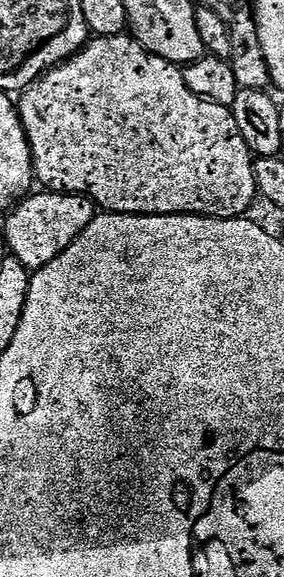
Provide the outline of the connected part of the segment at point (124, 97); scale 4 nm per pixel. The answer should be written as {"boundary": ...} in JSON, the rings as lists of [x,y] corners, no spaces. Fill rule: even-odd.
{"boundary":[[[119,33],[94,37],[68,62],[53,67],[36,85],[24,91],[20,98],[19,113],[21,122],[25,125],[25,133],[29,136],[29,146],[33,149],[35,174],[40,181],[42,178],[49,185],[46,187],[50,191],[83,194],[86,198],[92,198],[98,207],[115,214],[198,214],[201,218],[240,218],[250,213],[253,201],[259,198],[254,170],[255,155],[247,140],[243,140],[232,109],[208,102],[206,98],[200,98],[195,92],[191,92],[191,88],[185,83],[184,73],[174,63],[149,53],[132,36]]]}

